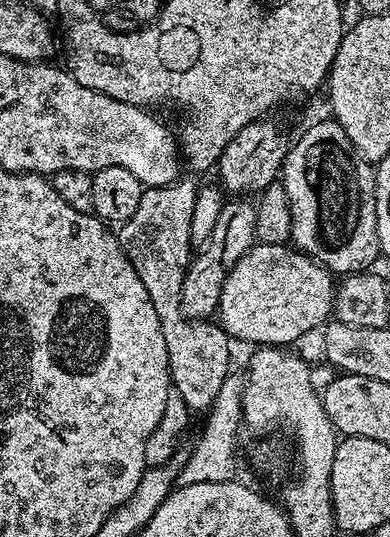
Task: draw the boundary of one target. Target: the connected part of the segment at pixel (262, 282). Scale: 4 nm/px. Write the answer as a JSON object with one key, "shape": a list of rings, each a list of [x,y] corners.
{"shape":[[[253,243],[247,254],[239,256],[228,269],[220,295],[218,323],[233,341],[245,340],[251,346],[292,346],[299,336],[316,327],[317,331],[333,315],[334,280],[332,284],[331,279],[329,270],[305,252],[282,244]]]}

